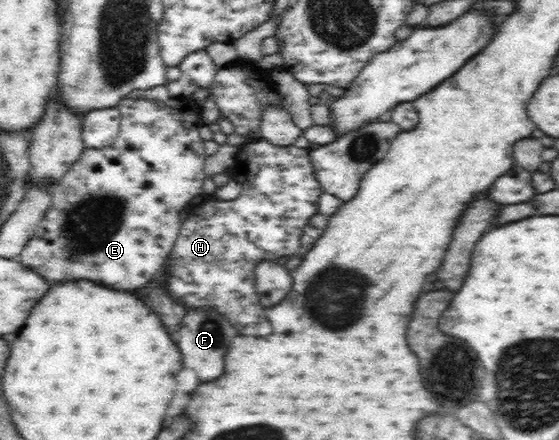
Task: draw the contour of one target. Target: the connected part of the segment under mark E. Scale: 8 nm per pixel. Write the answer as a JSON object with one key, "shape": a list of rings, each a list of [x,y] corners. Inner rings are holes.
{"shape":[[[184,97],[167,100],[152,100],[142,98],[128,98],[121,100],[116,108],[121,114],[121,125],[119,136],[107,147],[101,149],[91,149],[85,147],[80,158],[72,163],[71,169],[59,180],[58,184],[51,188],[52,204],[44,213],[44,218],[40,220],[39,225],[35,228],[31,239],[26,243],[22,252],[16,257],[20,264],[26,269],[32,269],[32,272],[40,274],[49,282],[58,283],[66,282],[69,279],[91,279],[92,282],[104,282],[104,286],[114,287],[116,290],[136,290],[144,284],[149,284],[156,276],[156,272],[162,270],[167,263],[174,243],[180,234],[182,218],[180,212],[191,208],[191,200],[198,195],[204,195],[202,183],[206,178],[203,173],[204,160],[206,160],[204,140],[200,137],[200,127],[204,125],[201,115],[200,106],[194,100]]]}

